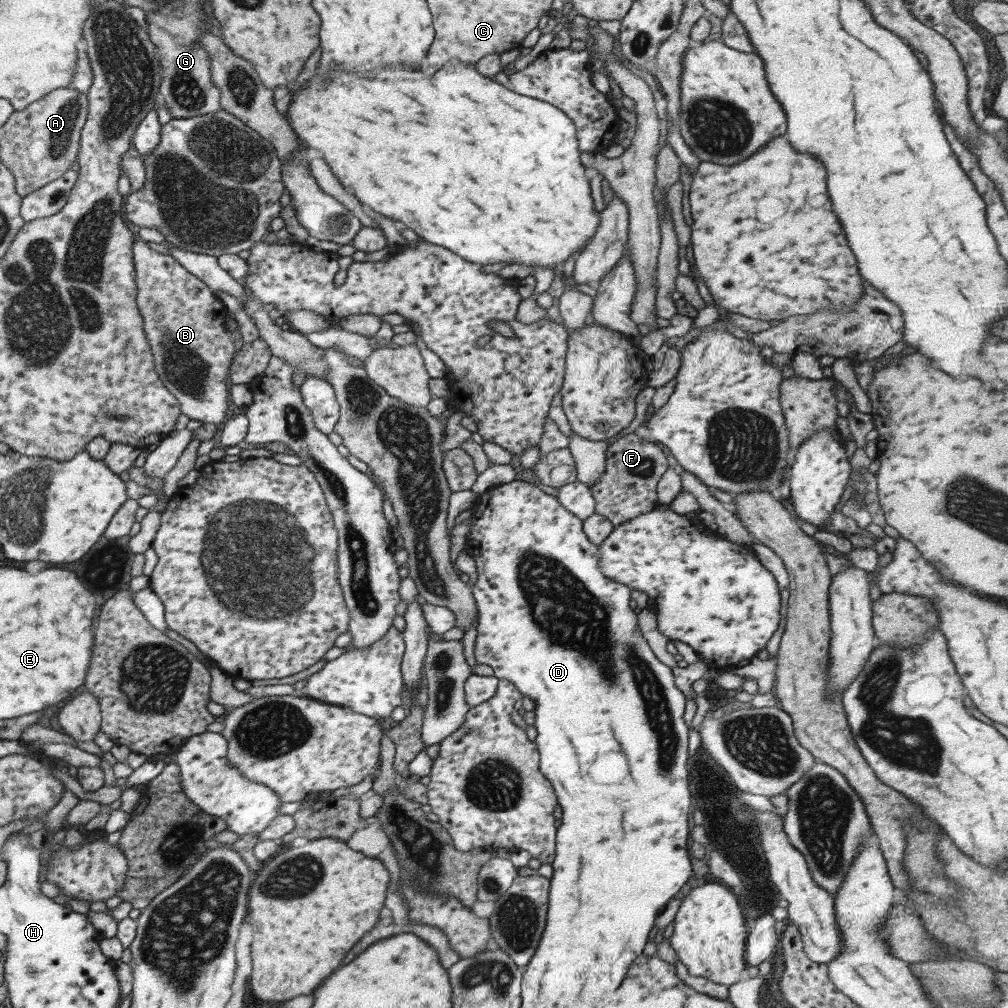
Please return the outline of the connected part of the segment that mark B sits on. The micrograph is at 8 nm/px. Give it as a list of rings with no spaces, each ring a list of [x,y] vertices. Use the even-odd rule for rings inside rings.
[[[146,242],[132,244],[135,305],[153,356],[154,370],[179,404],[181,414],[201,423],[218,424],[227,412],[225,386],[233,359],[233,342],[223,327],[229,314],[211,289],[187,272],[172,256],[153,251]]]

